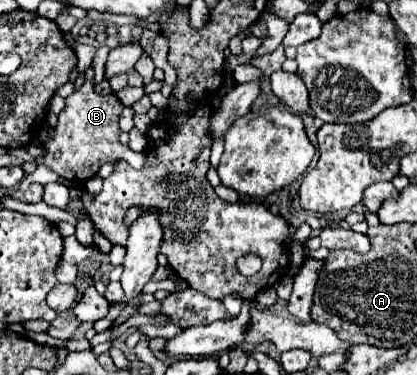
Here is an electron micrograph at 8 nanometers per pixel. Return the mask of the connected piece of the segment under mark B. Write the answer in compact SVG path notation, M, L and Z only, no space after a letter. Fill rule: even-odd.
M94 70L86 72L86 80L80 86L80 90L72 92L66 98L66 108L58 116L58 124L54 130L54 136L42 144L44 154L36 158L36 162L24 162L22 170L26 174L32 174L38 164L46 164L52 172L56 172L60 178L68 182L86 182L88 178L96 176L100 166L114 160L124 160L135 169L140 169L146 162L145 153L137 153L128 146L120 144L120 126L118 118L122 114L124 106L116 98L116 94L102 96L94 90Z

